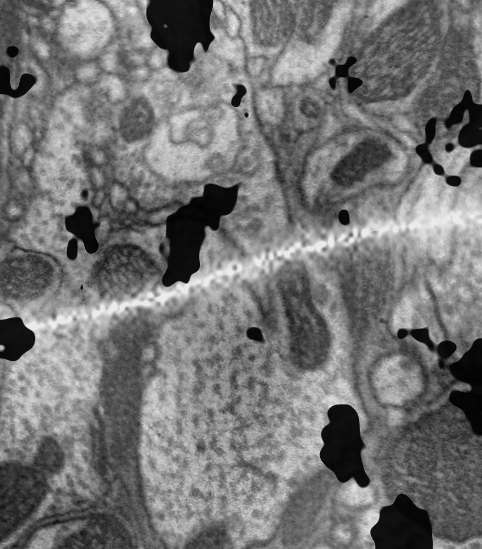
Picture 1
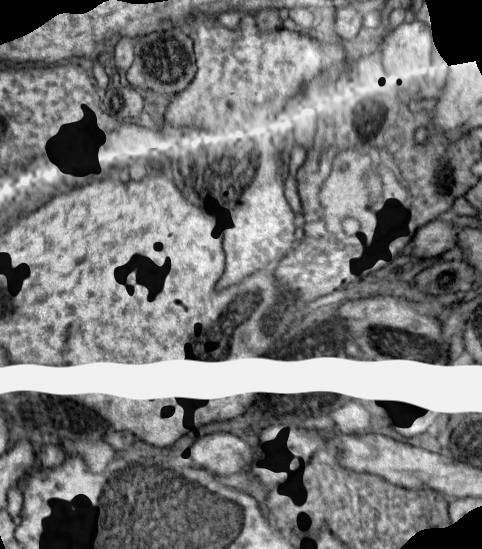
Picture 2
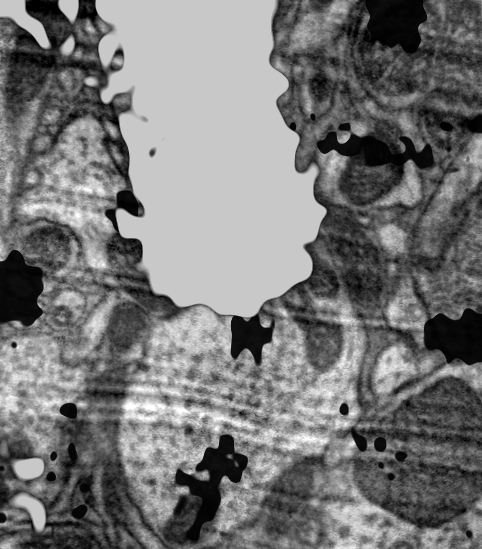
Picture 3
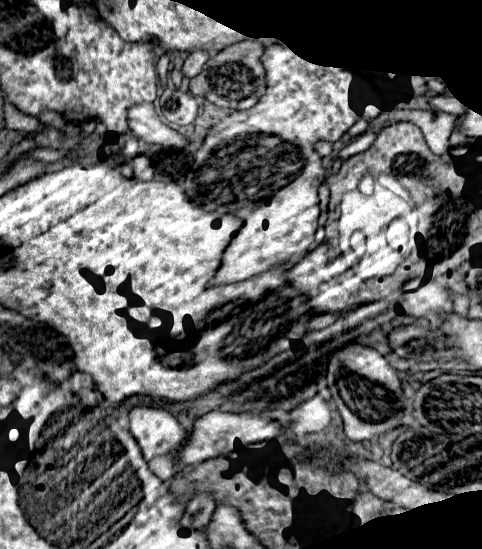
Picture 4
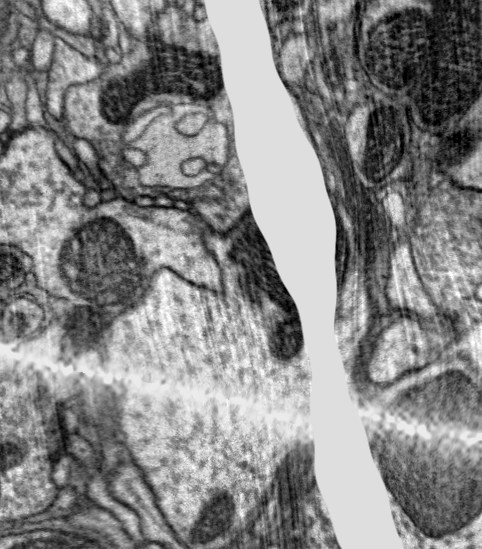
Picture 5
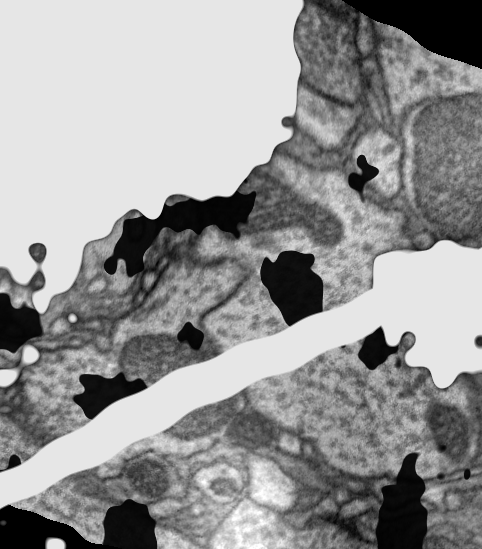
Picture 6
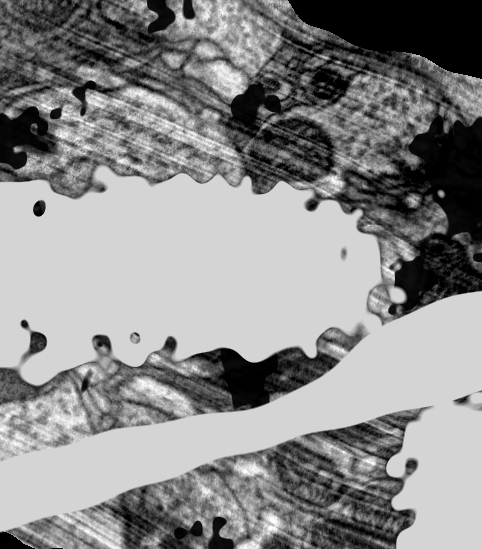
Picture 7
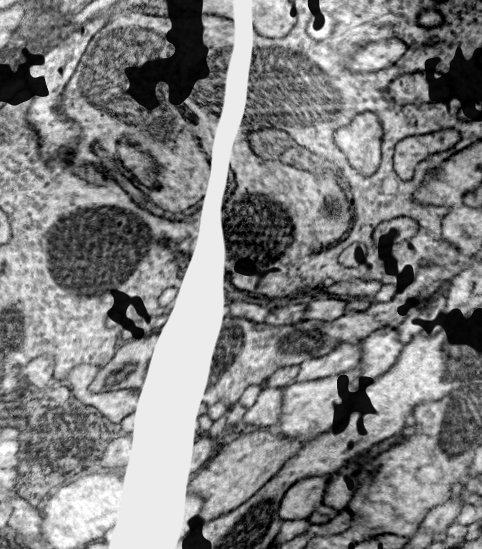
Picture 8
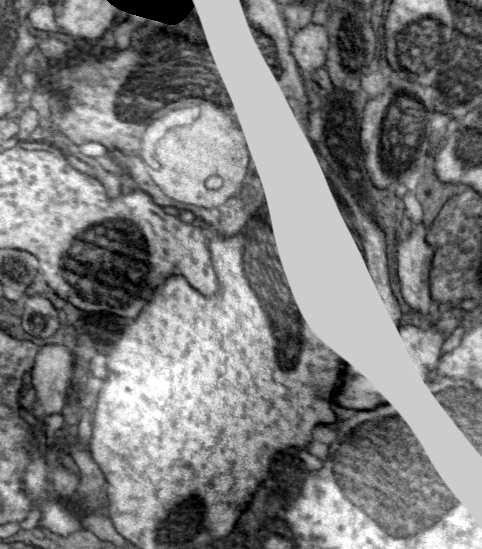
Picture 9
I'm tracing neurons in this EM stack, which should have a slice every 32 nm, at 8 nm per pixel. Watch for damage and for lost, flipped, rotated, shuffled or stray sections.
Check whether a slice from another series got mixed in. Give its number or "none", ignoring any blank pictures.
8

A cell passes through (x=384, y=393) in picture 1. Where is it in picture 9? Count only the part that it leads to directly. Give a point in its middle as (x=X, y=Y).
(x=415, y=352)

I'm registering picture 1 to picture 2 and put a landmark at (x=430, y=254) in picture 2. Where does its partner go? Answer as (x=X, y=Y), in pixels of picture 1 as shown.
(x=281, y=109)

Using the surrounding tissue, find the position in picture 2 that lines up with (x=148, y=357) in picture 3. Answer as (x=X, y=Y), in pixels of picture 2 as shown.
(x=137, y=183)

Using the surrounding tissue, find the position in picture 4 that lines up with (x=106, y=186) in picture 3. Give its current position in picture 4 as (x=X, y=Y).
(x=322, y=124)

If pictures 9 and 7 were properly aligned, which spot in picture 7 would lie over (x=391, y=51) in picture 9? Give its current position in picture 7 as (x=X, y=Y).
(x=387, y=485)

